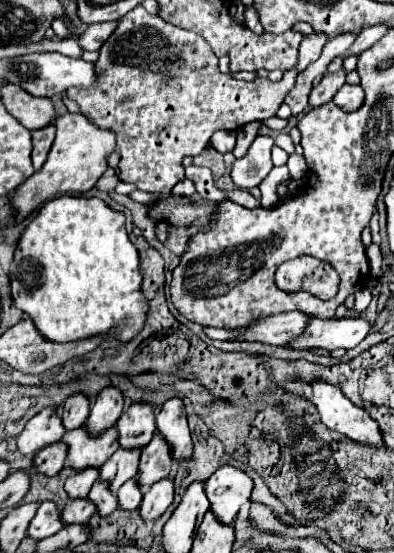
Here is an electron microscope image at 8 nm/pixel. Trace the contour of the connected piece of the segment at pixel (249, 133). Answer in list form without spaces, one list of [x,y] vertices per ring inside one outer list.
[[[256,121],[256,123],[250,123],[250,125],[244,125],[240,131],[238,131],[238,143],[236,143],[236,147],[234,147],[234,157],[244,157],[244,153],[248,151],[248,147],[252,145],[252,141],[254,141],[254,137],[258,135],[258,127],[260,127],[260,123]]]

